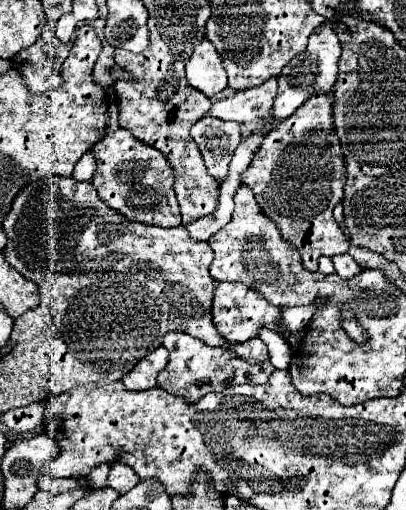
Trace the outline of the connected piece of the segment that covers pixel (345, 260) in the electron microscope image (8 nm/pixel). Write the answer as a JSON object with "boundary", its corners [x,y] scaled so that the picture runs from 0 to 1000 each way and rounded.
{"boundary":[[[860,496],[825,500],[825,504],[820,504],[820,516],[825,516],[825,531],[835,531],[840,543],[869,543],[869,539],[889,527]]]}

